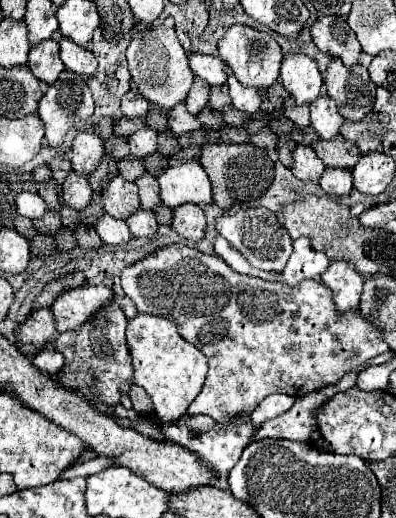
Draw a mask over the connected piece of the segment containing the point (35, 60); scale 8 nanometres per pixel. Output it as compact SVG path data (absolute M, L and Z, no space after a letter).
M46 39L34 45L28 53L28 67L34 77L46 85L52 85L58 79L58 73L64 69L58 55L58 43L54 39Z

